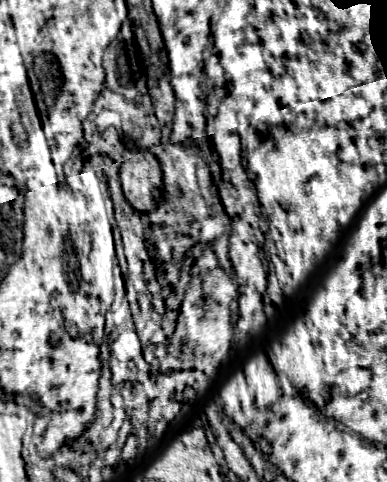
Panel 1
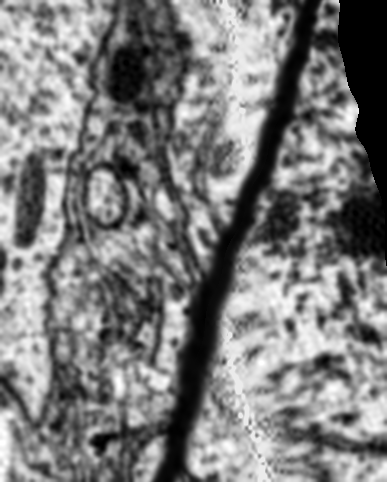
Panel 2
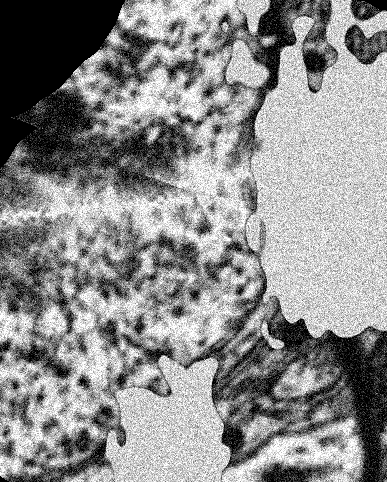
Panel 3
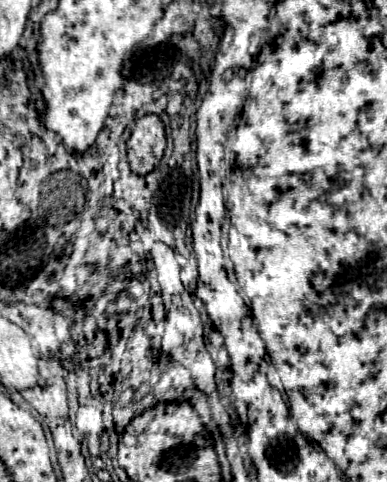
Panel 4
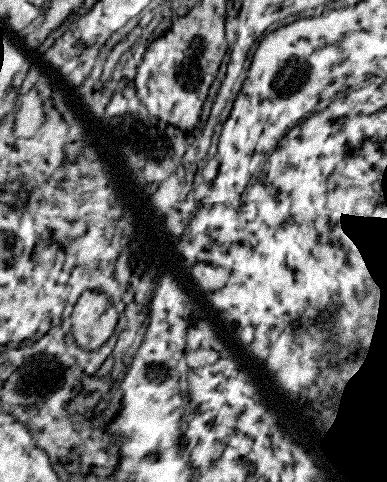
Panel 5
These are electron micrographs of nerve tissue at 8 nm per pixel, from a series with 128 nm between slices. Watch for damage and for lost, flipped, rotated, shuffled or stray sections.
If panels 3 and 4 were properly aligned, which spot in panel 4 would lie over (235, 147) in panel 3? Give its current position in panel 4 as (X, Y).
(266, 343)

